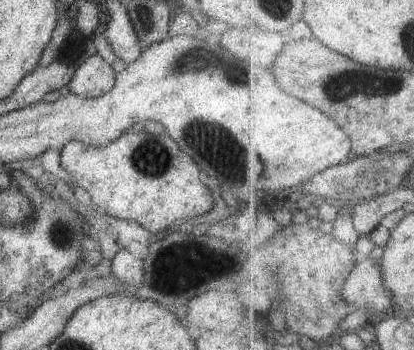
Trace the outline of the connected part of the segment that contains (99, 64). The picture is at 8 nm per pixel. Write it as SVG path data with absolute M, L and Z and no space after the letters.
M97 53L78 65L68 81L68 91L84 98L96 98L113 87L115 73Z

